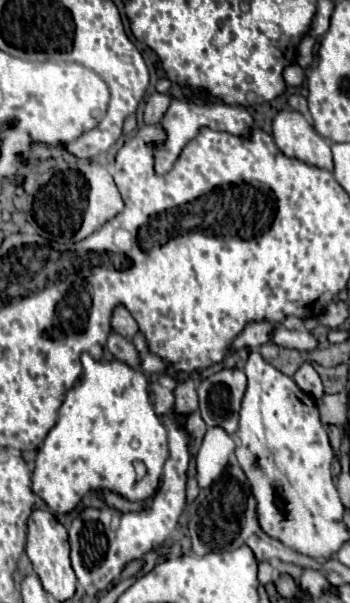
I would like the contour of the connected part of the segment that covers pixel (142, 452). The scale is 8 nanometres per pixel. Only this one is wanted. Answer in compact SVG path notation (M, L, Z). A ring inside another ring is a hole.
M86 352L82 354L82 366L84 366L82 382L74 390L66 392L64 402L58 410L58 422L48 432L44 444L40 446L36 458L36 470L32 472L32 488L48 504L52 512L74 510L80 498L92 490L112 490L128 500L146 500L156 492L164 462L168 458L166 428L158 420L154 406L148 398L146 374L136 368L130 368L120 360L110 362L94 360ZM134 462L142 462L146 466L146 476L142 480L136 478Z

